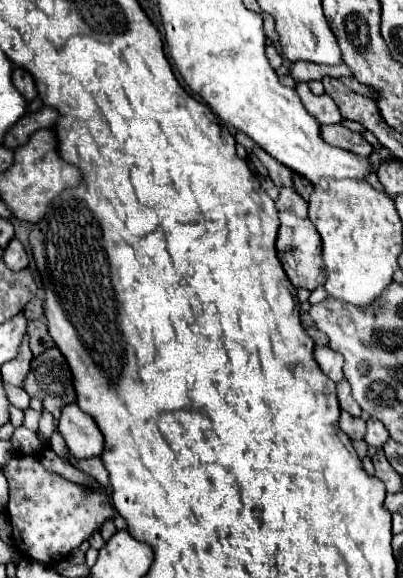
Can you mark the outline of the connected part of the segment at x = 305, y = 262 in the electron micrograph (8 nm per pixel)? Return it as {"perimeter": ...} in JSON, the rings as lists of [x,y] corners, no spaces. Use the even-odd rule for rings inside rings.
{"perimeter":[[[283,187],[279,193],[277,211],[281,219],[279,235],[277,235],[277,257],[283,265],[283,271],[287,273],[289,281],[295,287],[303,289],[317,289],[325,281],[325,267],[321,265],[321,237],[317,229],[313,229],[313,223],[309,221],[309,205],[307,201],[291,187]]]}

